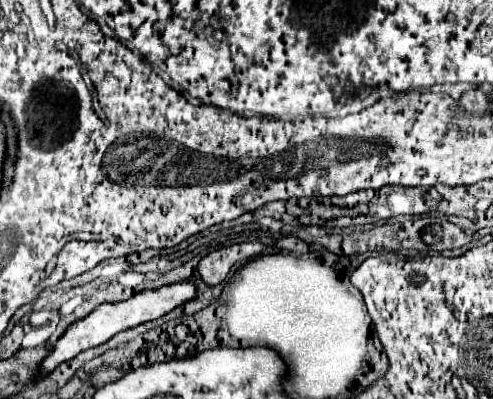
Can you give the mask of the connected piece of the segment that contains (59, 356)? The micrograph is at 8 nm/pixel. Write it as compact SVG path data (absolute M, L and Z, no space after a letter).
M186 280L186 282L176 282L176 284L170 284L170 286L162 286L158 290L144 290L144 292L138 292L134 294L132 298L124 300L124 302L114 302L114 304L100 304L96 310L92 310L86 318L82 320L76 320L74 324L68 326L68 330L58 338L58 342L54 344L54 348L50 350L50 354L42 360L40 364L40 374L38 378L44 378L48 376L58 364L66 362L66 360L72 360L76 354L80 354L82 350L88 350L88 348L94 348L94 346L100 346L104 342L108 342L114 334L122 332L122 330L128 330L128 328L134 328L138 324L144 324L144 322L150 322L150 320L156 320L164 314L168 314L170 310L190 302L196 298L196 286L192 280Z

